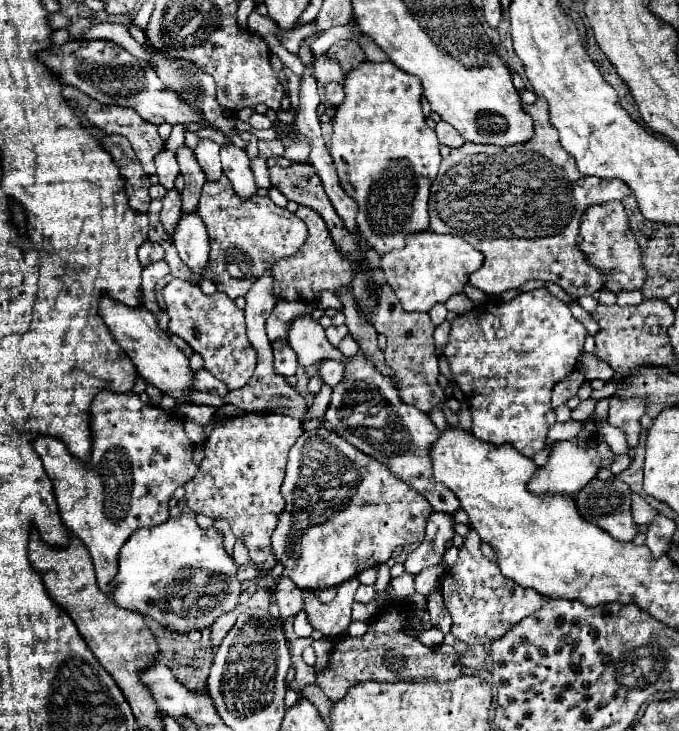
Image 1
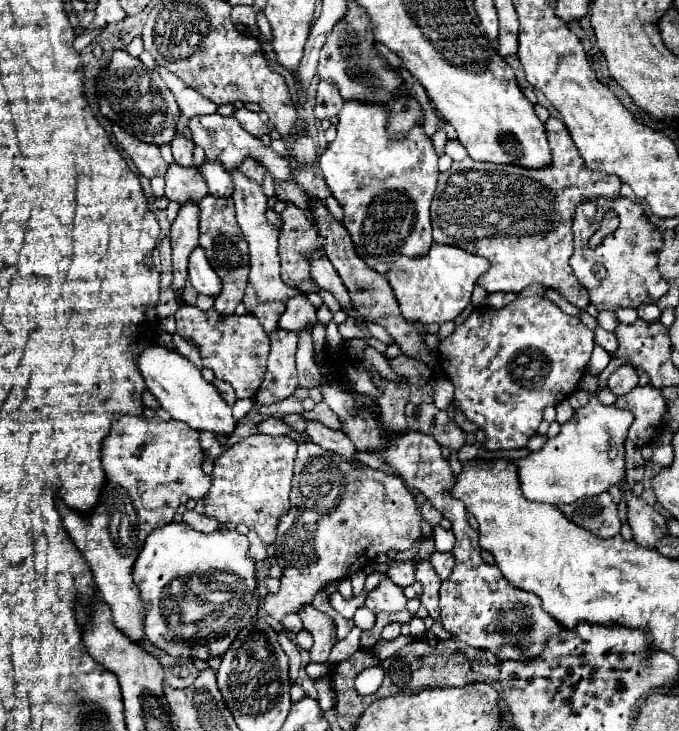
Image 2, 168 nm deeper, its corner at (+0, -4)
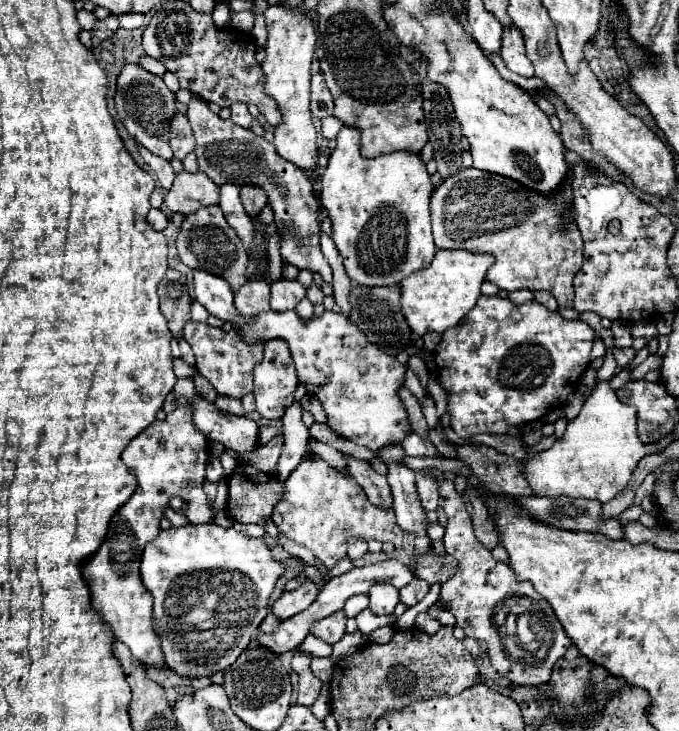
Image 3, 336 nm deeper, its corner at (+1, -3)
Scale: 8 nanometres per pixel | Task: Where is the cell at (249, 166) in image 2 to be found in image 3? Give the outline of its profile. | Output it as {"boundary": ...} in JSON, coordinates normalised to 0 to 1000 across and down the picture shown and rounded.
{"boundary":[[[356,254],[353,271],[365,295],[380,295],[392,282],[392,265],[380,254]]]}

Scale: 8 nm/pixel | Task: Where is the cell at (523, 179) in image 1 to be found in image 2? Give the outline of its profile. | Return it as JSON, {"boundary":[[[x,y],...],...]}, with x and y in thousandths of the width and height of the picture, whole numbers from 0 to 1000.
{"boundary":[[[820,160],[803,166],[803,182],[814,209],[809,228],[776,231],[688,215],[649,237],[635,278],[638,330],[673,335],[691,346],[717,352],[723,365],[703,384],[717,401],[764,401],[776,390],[797,387],[820,395],[847,420],[862,423],[867,415],[865,395],[856,393],[838,365],[847,283],[882,269],[909,272],[915,267],[915,248],[906,239],[865,234],[835,174]]]}

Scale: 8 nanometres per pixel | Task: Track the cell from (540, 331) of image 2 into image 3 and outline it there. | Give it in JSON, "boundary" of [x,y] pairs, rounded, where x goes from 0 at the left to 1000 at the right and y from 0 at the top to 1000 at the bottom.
{"boundary":[[[707,405],[692,430],[651,457],[651,468],[639,482],[648,525],[660,536],[657,564],[663,566],[666,588],[680,599],[710,591],[748,594],[751,583],[789,577],[810,561],[831,555],[869,498],[875,460],[863,440],[831,438],[822,427],[810,427],[792,413],[754,416],[736,405]]]}

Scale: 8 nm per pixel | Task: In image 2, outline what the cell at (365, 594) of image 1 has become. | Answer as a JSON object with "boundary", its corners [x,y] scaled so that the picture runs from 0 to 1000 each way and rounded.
{"boundary":[[[561,795],[538,819],[538,830],[549,839],[558,836],[594,836],[599,828],[599,817],[594,814],[594,806],[585,803],[576,795]]]}

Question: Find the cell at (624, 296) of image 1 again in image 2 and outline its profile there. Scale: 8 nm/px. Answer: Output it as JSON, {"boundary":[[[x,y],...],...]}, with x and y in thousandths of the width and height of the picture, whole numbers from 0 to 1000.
{"boundary":[[[948,416],[938,423],[941,434],[950,439],[971,439],[975,425],[966,416]]]}

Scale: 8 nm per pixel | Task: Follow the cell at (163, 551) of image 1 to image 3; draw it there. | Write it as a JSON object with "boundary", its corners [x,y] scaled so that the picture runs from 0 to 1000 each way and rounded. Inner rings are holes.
{"boundary":[[[309,714],[236,725],[212,750],[206,785],[227,818],[227,862],[239,876],[244,911],[262,925],[283,930],[333,917],[348,906],[351,895],[368,884],[371,870],[395,837],[392,829],[404,799],[418,785],[418,772],[401,761],[389,736],[368,736],[345,722],[327,722]],[[306,813],[315,813],[315,826],[303,821]]]}

